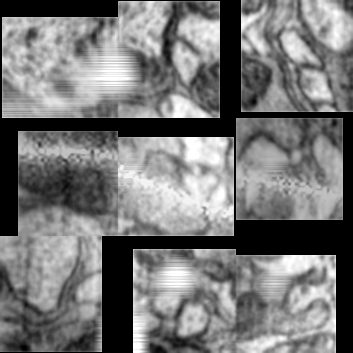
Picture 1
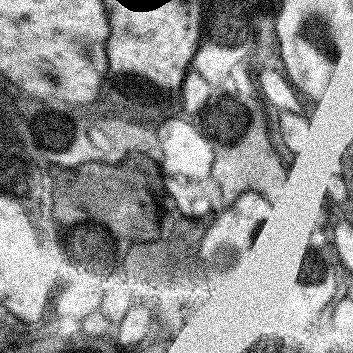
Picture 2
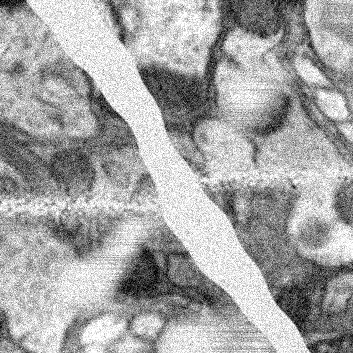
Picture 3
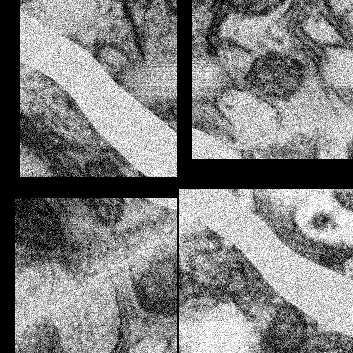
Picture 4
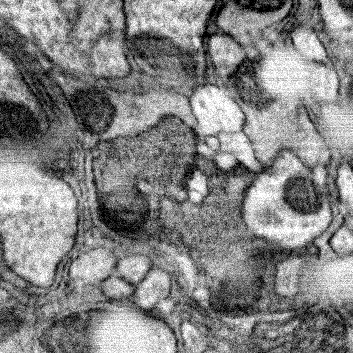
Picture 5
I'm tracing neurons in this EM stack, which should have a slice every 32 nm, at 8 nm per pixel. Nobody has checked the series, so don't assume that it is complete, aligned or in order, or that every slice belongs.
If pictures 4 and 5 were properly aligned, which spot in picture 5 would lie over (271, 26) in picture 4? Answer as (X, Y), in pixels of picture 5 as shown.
(268, 27)

